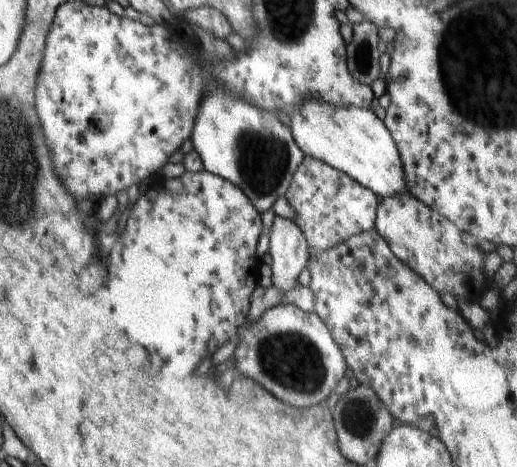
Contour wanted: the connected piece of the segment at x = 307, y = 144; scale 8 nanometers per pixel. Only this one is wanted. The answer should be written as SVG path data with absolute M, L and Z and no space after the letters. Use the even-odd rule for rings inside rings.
M314 98L304 102L300 108L292 104L290 122L294 142L305 156L317 158L344 172L380 198L406 198L410 195L398 146L372 109L333 106Z

